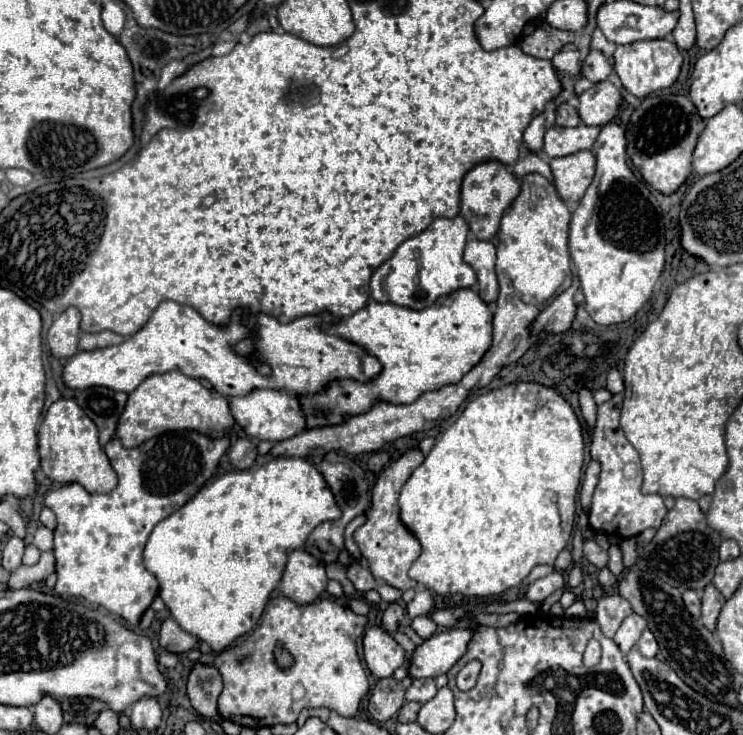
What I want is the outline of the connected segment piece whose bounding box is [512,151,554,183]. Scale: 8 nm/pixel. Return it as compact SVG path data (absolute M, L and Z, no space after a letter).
M526 151L522 155L522 159L518 159L514 165L512 165L512 171L516 177L522 177L526 173L540 173L544 175L550 183L554 183L554 177L552 177L552 171L550 171L550 165L548 161L540 155L540 153L534 153L534 151Z

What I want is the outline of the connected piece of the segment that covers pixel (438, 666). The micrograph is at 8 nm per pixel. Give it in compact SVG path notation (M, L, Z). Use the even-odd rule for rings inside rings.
M446 629L428 637L412 653L408 653L408 677L438 677L446 673L464 653L470 641L470 629Z

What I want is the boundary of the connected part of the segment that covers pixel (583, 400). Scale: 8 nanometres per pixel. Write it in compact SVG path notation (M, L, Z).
M586 387L580 389L580 409L582 409L584 419L586 419L588 425L590 425L590 431L592 431L594 421L596 421L596 401L594 401L594 397L592 397L592 391L586 389Z

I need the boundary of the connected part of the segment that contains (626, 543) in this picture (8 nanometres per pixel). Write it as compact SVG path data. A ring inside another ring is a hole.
M630 537L630 539L620 539L618 545L620 545L620 551L622 551L624 567L630 569L630 567L636 563L638 558L636 539L634 539L634 537Z

